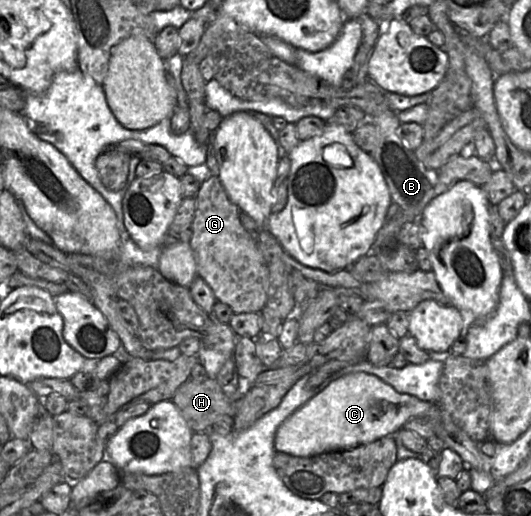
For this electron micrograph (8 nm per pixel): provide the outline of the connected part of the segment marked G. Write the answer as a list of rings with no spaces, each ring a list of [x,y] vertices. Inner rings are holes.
[[[213,175],[201,184],[195,198],[197,203],[189,244],[195,256],[198,276],[211,287],[216,299],[230,306],[234,313],[261,312],[269,297],[269,270],[266,260],[240,222],[238,206],[229,199],[220,179]]]

